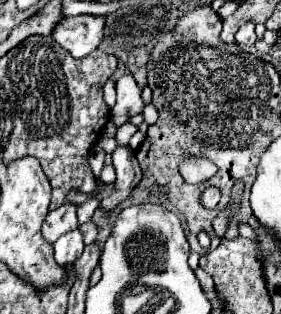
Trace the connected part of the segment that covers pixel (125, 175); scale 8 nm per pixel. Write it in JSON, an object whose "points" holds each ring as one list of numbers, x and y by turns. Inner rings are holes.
{"points":[[116,147,116,151,112,153,112,161,114,161,114,169,116,169,116,181,114,181,114,191,110,197,104,197,100,203,100,209,104,213,114,211,120,203,124,203,132,189,140,183,142,179,142,171,138,161,134,159,134,155,130,153,130,147]]}

